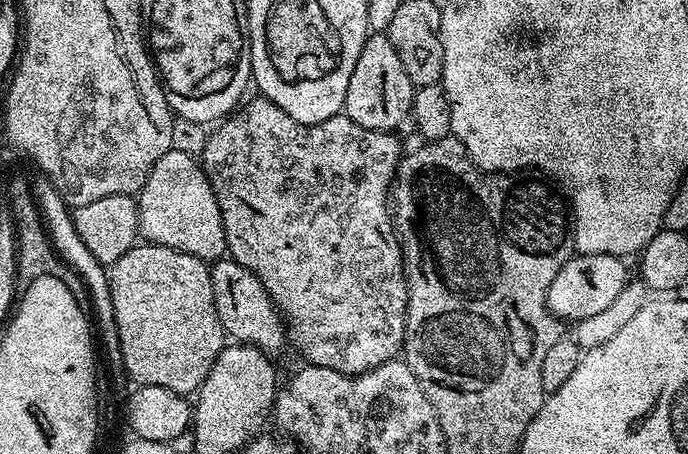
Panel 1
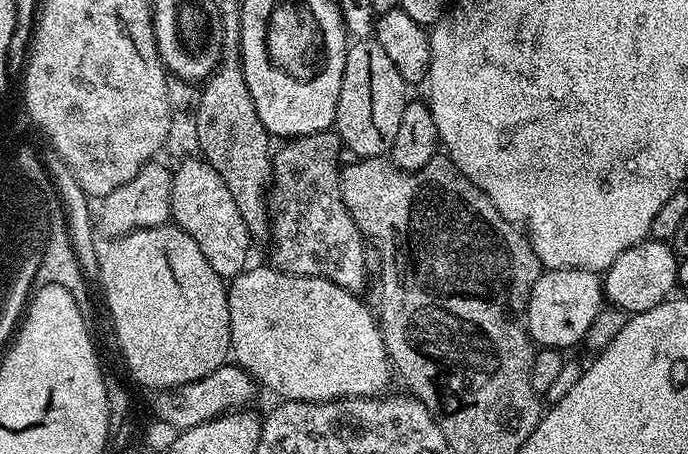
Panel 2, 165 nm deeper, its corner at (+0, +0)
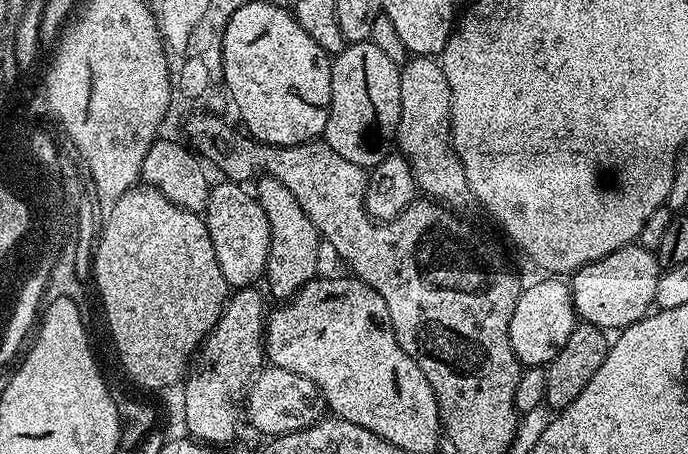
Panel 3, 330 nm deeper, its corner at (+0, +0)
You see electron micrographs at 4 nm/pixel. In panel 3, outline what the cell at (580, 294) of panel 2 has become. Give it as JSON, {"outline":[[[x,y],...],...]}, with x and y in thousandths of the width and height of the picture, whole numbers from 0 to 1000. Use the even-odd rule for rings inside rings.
{"outline":[[[814,612],[785,615],[791,617],[757,641],[747,700],[741,700],[741,762],[747,762],[747,780],[762,806],[795,806],[823,760],[840,711],[830,632]]]}

